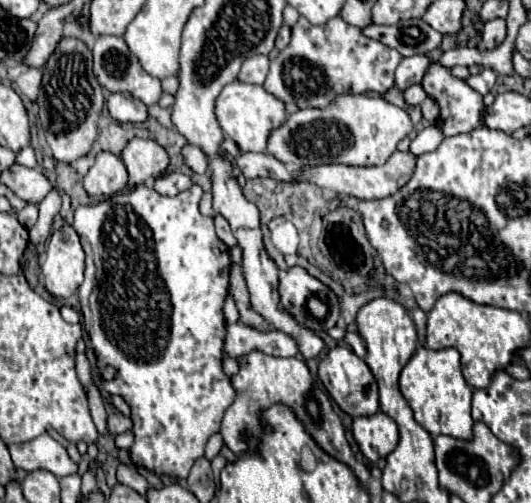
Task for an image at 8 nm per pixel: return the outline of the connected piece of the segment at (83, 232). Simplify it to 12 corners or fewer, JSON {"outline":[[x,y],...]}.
{"outline":[[203,189],[74,212],[99,385],[187,479],[237,391]]}

